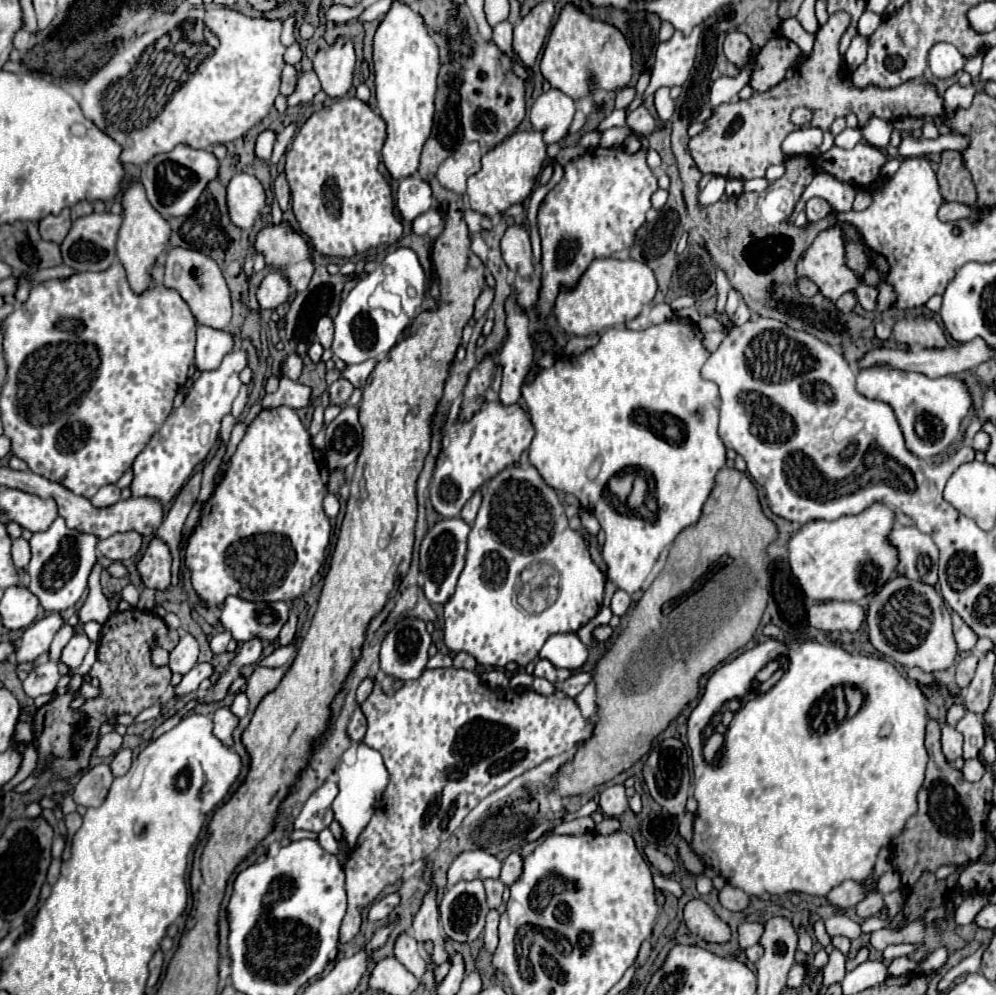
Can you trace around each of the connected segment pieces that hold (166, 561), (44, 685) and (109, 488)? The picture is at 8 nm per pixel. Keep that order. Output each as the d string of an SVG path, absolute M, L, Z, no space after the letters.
M151 539L143 559L139 561L139 573L147 587L163 591L171 583L171 553L165 541Z
M47 661L45 665L37 665L29 673L29 677L23 681L23 689L31 699L35 699L39 695L55 691L59 677L61 675L59 675L59 669L57 669L57 661Z
M105 485L97 491L97 495L91 499L95 507L109 507L115 505L121 499L121 489L117 485Z

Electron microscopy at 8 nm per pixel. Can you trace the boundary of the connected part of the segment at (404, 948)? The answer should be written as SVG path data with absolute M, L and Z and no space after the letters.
M403 933L397 943L395 943L395 957L401 961L401 965L411 971L417 979L421 979L425 975L425 959L421 957L419 953L419 945L417 941L413 939L411 933Z

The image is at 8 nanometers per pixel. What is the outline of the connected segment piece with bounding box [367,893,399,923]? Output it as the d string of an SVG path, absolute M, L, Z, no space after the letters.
M393 893L393 895L387 895L379 901L375 901L371 907L369 907L369 913L367 913L367 921L369 923L375 923L375 921L381 921L385 919L395 907L399 905L399 895Z

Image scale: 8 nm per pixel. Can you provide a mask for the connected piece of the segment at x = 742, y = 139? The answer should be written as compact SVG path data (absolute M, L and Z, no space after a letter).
M827 23L819 27L813 57L807 57L791 77L783 79L765 93L753 93L747 101L727 103L715 107L715 115L707 119L707 129L695 135L689 143L691 157L699 171L709 175L721 175L727 179L755 179L765 177L767 167L785 161L781 151L783 139L795 131L789 115L795 107L813 109L813 127L827 129L835 117L847 117L851 111L857 115L859 127L867 125L871 117L893 121L899 117L935 117L943 113L943 101L933 85L921 81L903 83L891 91L879 91L877 87L867 87L863 91L855 89L849 77L841 71L843 59L839 53L841 37L827 31Z

